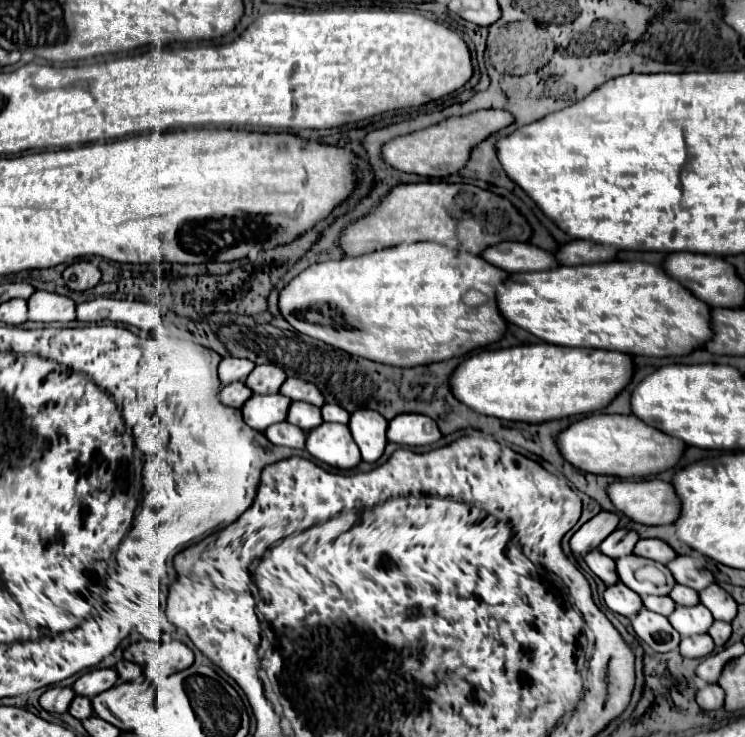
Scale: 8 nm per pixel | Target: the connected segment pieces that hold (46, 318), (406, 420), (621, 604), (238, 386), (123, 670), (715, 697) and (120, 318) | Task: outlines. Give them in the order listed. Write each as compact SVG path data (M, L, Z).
M35 291L27 303L31 321L41 321L41 323L75 321L75 303L69 297L49 291Z
M403 413L395 419L391 419L389 429L387 429L387 439L399 445L409 445L409 447L417 447L417 445L431 445L435 441L439 441L441 433L433 421L433 431L427 433L425 425L431 423L433 419L429 419L427 415L417 415L417 413Z
M615 583L613 587L607 587L603 597L605 597L605 603L611 611L615 611L619 615L625 615L629 619L633 619L643 607L641 597L635 591L627 589L623 583Z
M237 381L237 383L225 385L225 387L221 389L221 393L219 393L219 399L221 399L221 403L227 405L227 407L241 409L241 407L245 405L245 401L247 401L251 395L253 395L253 391L251 391L245 383Z
M119 661L119 663L115 665L115 669L117 669L121 681L135 681L137 677L143 675L143 669L141 669L139 665L131 663L131 661Z
M717 683L705 685L705 687L697 693L697 703L699 703L699 707L703 707L705 711L721 709L721 707L723 707L723 701L725 701L725 691L723 691Z
M97 297L93 301L77 305L77 319L85 323L113 321L113 323L135 325L143 331L151 331L161 323L161 313L159 307L153 303Z

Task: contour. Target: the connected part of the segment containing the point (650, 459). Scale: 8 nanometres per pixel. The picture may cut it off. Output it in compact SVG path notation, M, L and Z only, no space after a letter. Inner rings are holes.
M593 413L581 421L575 421L571 427L559 433L557 443L561 455L581 471L613 475L621 479L663 473L675 467L687 449L685 443L679 443L679 439L671 439L671 435L663 435L663 431L647 427L647 423L639 423L635 415L605 415L605 413Z

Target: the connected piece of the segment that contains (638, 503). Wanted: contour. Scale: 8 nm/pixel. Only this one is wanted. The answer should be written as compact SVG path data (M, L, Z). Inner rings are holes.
M649 479L649 481L617 481L609 485L609 497L617 511L627 515L629 519L643 525L673 525L673 519L681 515L681 503L675 495L671 483Z

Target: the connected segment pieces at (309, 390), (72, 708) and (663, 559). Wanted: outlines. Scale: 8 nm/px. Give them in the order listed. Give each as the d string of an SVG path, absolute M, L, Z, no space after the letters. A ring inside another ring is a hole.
M289 377L283 387L281 387L281 393L293 401L307 401L311 405L325 405L325 399L323 399L323 393L313 385L313 383L307 383L303 379L295 379L295 377Z
M77 695L77 697L73 699L73 703L69 705L69 713L71 713L75 719L79 719L79 721L91 717L91 715L93 715L93 711L91 711L91 701L89 701L87 697Z
M639 539L639 543L635 545L635 555L643 555L647 559L659 561L659 563L669 563L671 559L677 557L677 553L661 539Z

